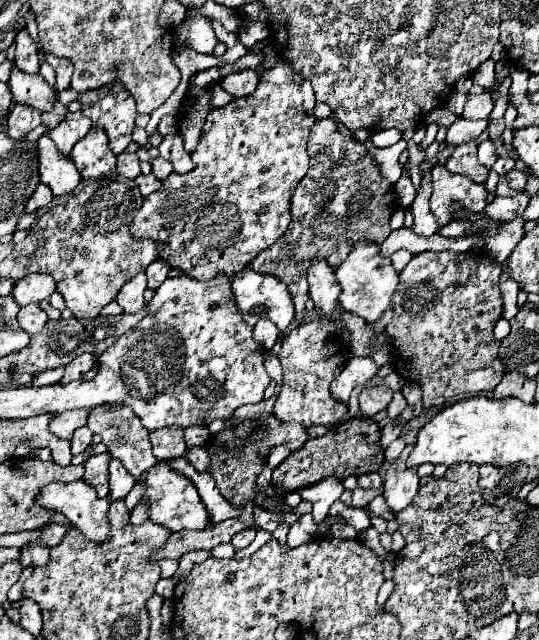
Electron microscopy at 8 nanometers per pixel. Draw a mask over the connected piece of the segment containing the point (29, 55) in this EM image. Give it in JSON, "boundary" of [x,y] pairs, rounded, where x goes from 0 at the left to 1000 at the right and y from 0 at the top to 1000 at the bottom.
{"boundary":[[[41,45],[30,58],[30,105],[48,114],[71,114],[74,108],[74,83],[59,58],[48,45]]]}

